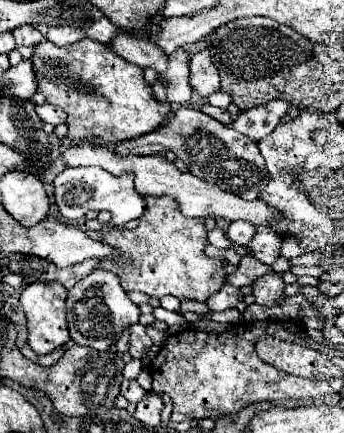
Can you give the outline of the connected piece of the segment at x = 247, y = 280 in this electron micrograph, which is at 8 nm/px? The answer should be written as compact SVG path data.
M246 254L242 260L240 260L240 266L236 268L234 274L227 276L226 283L232 286L252 286L260 276L264 276L266 272L270 272L270 266L258 262L252 254Z

